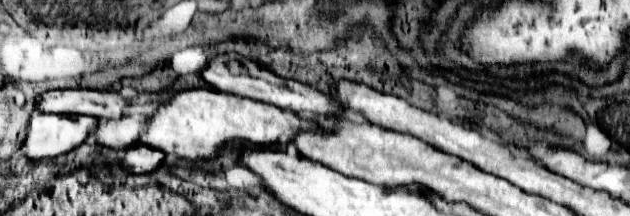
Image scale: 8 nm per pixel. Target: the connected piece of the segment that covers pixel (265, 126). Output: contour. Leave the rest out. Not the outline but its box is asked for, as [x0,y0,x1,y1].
[139,88,313,160]

